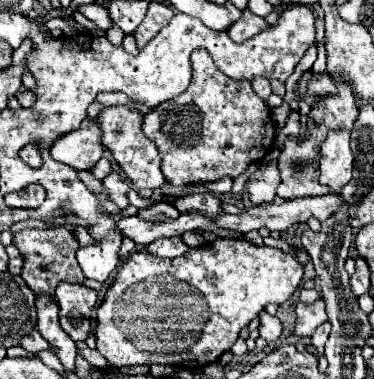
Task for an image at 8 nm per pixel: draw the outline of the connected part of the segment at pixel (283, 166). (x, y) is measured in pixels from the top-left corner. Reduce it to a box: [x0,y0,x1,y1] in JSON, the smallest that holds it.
[276,128,328,200]

